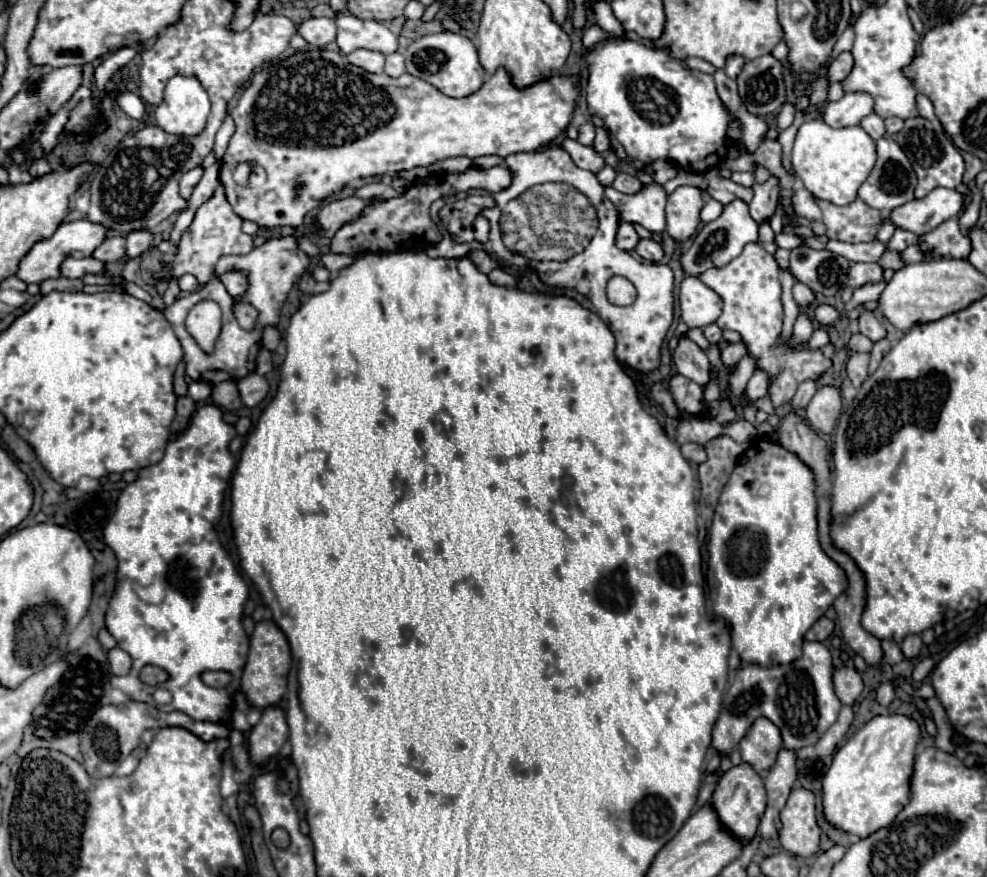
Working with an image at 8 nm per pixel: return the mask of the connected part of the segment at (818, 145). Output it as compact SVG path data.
M812 119L812 121L804 121L802 127L796 133L794 147L792 147L792 167L796 167L796 177L802 179L804 187L818 199L830 201L834 205L852 203L858 197L858 187L866 181L866 177L874 169L874 163L876 163L876 143L858 125L856 127L834 129L834 127L826 125L822 119Z

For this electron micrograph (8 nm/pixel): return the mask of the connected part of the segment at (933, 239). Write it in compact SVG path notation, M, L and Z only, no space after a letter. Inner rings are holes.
M956 217L940 223L934 231L920 235L918 245L926 257L962 257L970 253L970 239L964 237L956 225Z

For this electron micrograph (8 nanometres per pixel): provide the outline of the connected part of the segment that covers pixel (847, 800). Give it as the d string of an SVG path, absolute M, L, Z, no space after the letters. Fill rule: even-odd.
M876 715L862 729L858 729L846 741L846 745L838 749L822 781L824 785L822 803L824 803L826 819L832 825L856 837L868 837L878 829L890 825L910 799L910 777L914 771L914 755L916 755L918 739L920 739L920 725L908 715Z

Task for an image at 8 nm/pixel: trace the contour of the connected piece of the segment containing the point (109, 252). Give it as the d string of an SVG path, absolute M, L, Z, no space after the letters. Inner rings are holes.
M108 237L94 253L92 257L96 257L98 261L104 263L122 263L126 259L126 237Z

